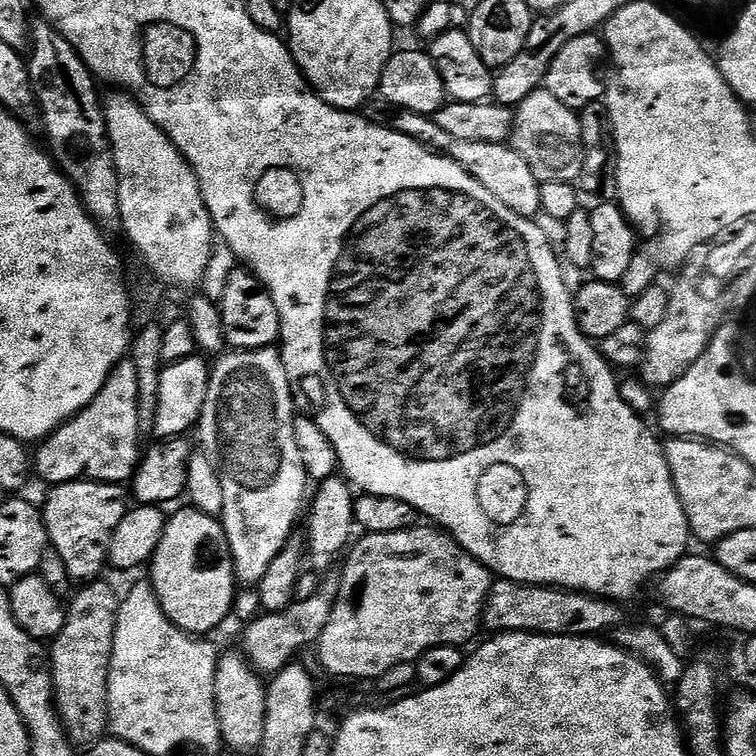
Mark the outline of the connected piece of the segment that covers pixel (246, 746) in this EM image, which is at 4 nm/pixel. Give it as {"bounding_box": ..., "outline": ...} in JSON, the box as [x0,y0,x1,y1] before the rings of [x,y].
{"bounding_box":[216,651,268,753],"outline":[[[239,651],[228,652],[216,662],[216,713],[220,719],[220,739],[223,747],[236,752],[255,753],[266,730],[266,694],[268,693],[261,673],[248,663],[247,656]]]}

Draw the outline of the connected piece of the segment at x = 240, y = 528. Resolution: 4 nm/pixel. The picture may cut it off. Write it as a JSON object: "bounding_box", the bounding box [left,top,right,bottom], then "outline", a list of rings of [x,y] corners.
{"bounding_box":[198,347,310,586],"outline":[[[275,347],[259,348],[258,350],[250,350],[249,352],[232,350],[227,354],[221,355],[219,360],[220,365],[218,365],[217,368],[215,365],[215,367],[211,369],[208,377],[208,393],[206,394],[204,409],[200,415],[198,433],[200,432],[200,444],[204,447],[201,448],[203,455],[210,458],[210,462],[220,474],[220,481],[222,482],[222,498],[224,499],[224,515],[222,517],[222,523],[226,530],[228,545],[232,551],[232,565],[236,571],[237,581],[244,586],[256,586],[260,579],[266,574],[266,570],[269,569],[274,558],[278,557],[279,552],[293,539],[294,534],[292,534],[292,531],[296,528],[296,519],[299,518],[300,511],[302,511],[302,513],[305,511],[306,498],[304,502],[304,495],[307,494],[308,487],[310,487],[308,471],[302,462],[302,454],[298,450],[298,438],[294,438],[294,422],[298,418],[296,404],[292,401],[294,381],[286,374],[283,355],[281,355]]]}

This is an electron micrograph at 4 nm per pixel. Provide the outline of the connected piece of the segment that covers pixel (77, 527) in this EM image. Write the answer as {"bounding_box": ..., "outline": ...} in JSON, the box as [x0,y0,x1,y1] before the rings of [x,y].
{"bounding_box":[42,480,130,582],"outline":[[[72,480],[51,489],[48,501],[42,504],[48,543],[66,562],[73,582],[91,582],[108,564],[110,538],[118,530],[118,522],[130,511],[129,493],[124,484],[105,484],[102,480]]]}

